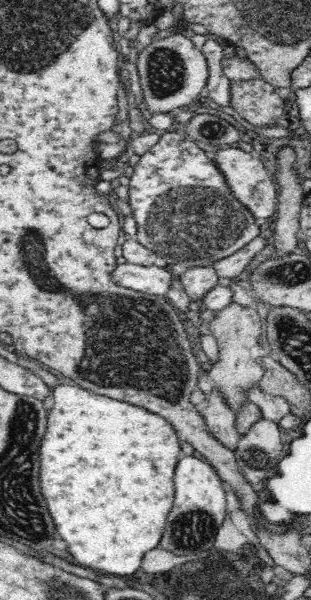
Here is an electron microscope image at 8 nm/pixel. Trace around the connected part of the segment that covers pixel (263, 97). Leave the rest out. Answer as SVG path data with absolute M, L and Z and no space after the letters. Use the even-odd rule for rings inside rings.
M264 78L231 81L229 89L231 110L254 126L272 124L284 110L276 87Z

